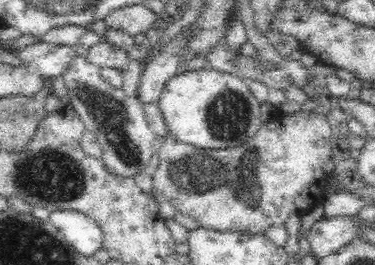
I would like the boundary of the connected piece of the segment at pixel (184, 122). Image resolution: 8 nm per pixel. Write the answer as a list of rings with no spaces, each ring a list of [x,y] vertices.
[[[210,67],[176,74],[157,101],[168,131],[178,141],[199,149],[226,149],[246,143],[262,125],[260,105],[245,80]]]

